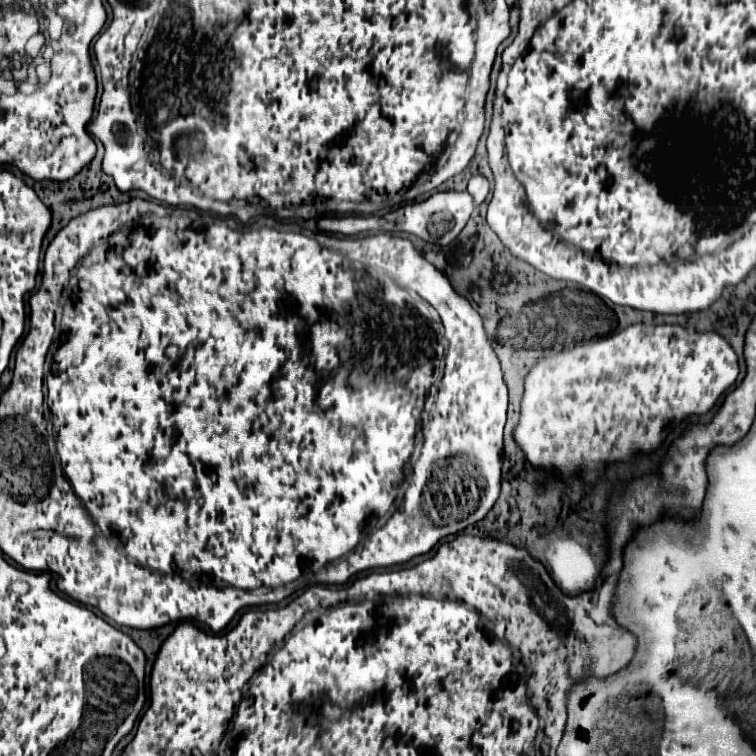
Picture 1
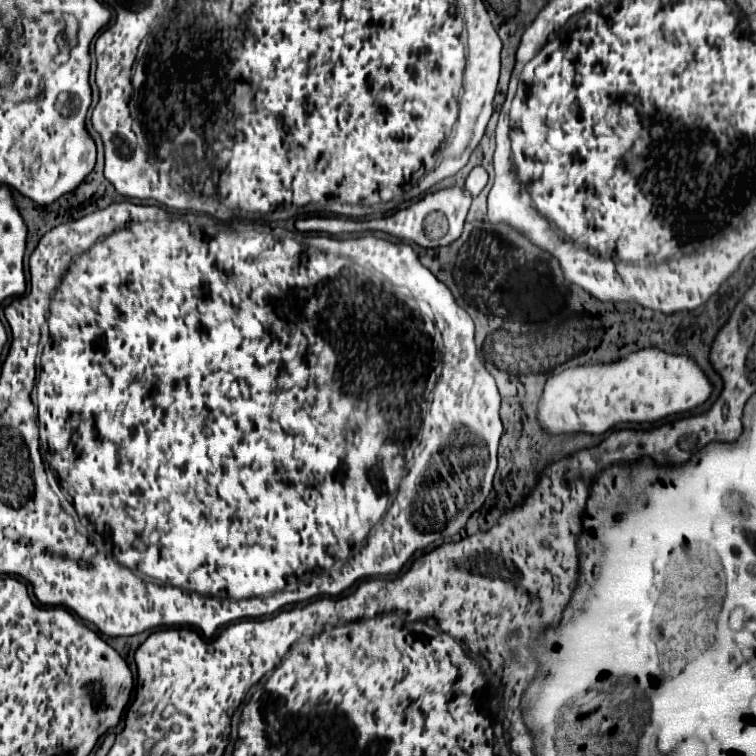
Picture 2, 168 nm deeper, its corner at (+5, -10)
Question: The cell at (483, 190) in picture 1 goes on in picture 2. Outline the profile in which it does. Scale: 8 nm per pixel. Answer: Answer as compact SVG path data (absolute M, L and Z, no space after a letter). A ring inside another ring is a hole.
M476 166L476 168L472 168L472 172L466 178L466 188L470 190L472 196L478 196L482 192L482 188L486 186L486 182L488 182L488 172L482 166Z

